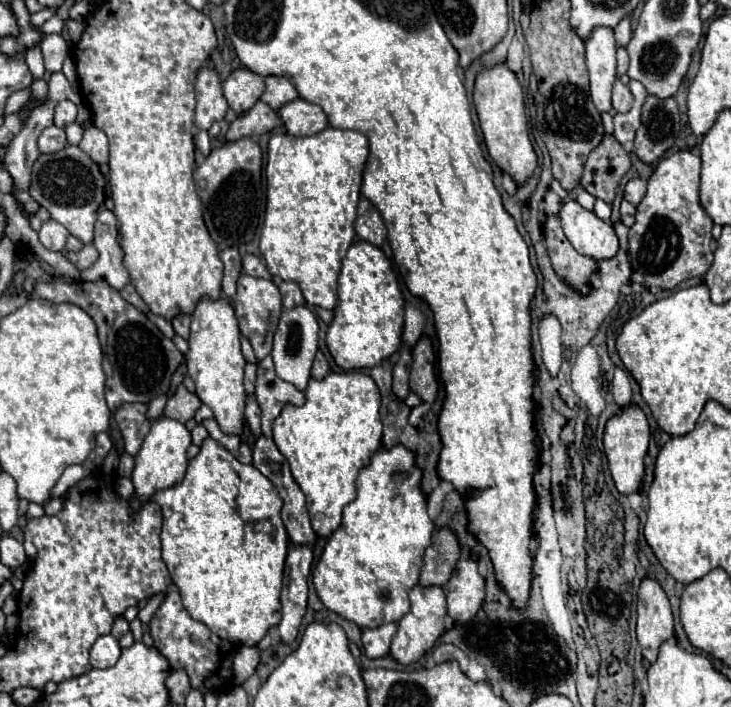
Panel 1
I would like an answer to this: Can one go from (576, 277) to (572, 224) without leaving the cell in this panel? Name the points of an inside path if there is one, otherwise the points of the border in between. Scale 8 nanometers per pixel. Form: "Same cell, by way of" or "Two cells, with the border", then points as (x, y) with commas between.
Two cells, with the border (557, 216), (560, 218), (564, 235), (572, 244), (572, 247), (580, 255), (587, 255), (599, 262)

